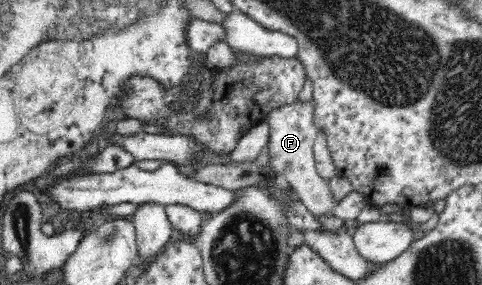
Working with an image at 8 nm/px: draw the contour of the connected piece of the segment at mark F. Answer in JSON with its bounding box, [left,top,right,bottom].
[264,98,369,222]

